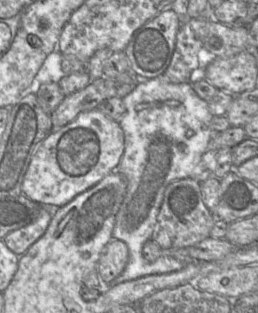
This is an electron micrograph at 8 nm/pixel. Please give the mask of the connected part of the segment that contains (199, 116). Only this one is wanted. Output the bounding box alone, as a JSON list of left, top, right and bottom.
[99,75,213,292]

